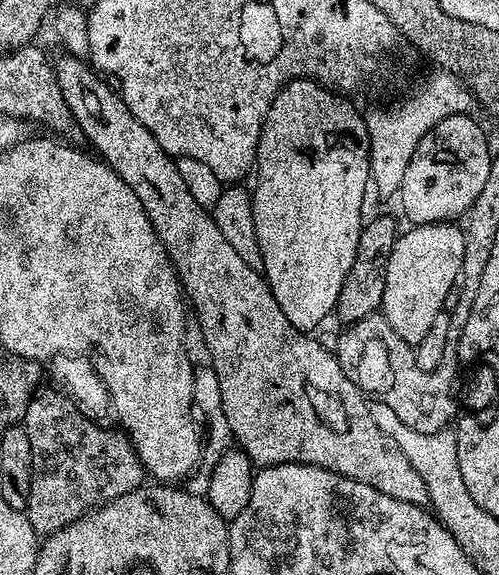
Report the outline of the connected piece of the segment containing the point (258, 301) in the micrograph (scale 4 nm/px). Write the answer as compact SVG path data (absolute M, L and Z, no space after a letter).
M66 59L61 62L58 61L55 77L59 80L61 94L69 106L71 116L74 117L78 129L81 132L83 130L88 140L95 146L96 150L94 149L94 151L123 179L125 186L129 186L129 190L133 190L133 194L137 194L137 202L141 202L141 206L145 210L153 230L159 235L159 241L163 243L163 249L166 250L167 257L171 259L171 264L175 267L175 274L178 276L186 299L193 309L194 319L195 316L199 319L199 328L203 331L203 340L207 343L207 352L211 355L212 366L215 367L215 380L219 383L219 404L223 407L224 414L227 415L227 424L231 427L231 432L235 435L236 442L239 443L236 445L251 459L252 465L259 468L271 468L275 464L312 464L313 466L321 466L325 470L348 476L357 482L365 482L365 486L373 486L373 490L381 490L385 494L397 498L400 505L426 505L429 501L429 490L425 486L421 474L417 474L417 470L413 470L413 462L409 462L409 458L405 458L401 446L397 446L395 439L383 433L381 426L377 426L377 422L373 422L373 414L371 413L371 404L368 397L364 396L362 390L357 386L353 386L353 382L349 382L345 370L341 370L339 360L335 357L334 351L316 341L314 335L295 328L289 322L289 318L285 316L285 310L281 310L281 306L277 304L277 298L273 296L273 290L267 284L266 276L263 275L260 269L249 266L249 262L244 262L241 254L237 254L237 250L233 250L233 246L229 246L229 241L225 239L225 234L221 234L221 230L217 230L217 222L211 217L210 211L202 208L194 201L193 194L189 192L189 187L185 186L185 181L181 178L176 161L164 150L161 142L157 138L153 138L151 130L141 126L141 122L137 122L137 118L129 110L129 106L124 102L122 95L112 85L111 89L106 84L108 81L86 59Z

